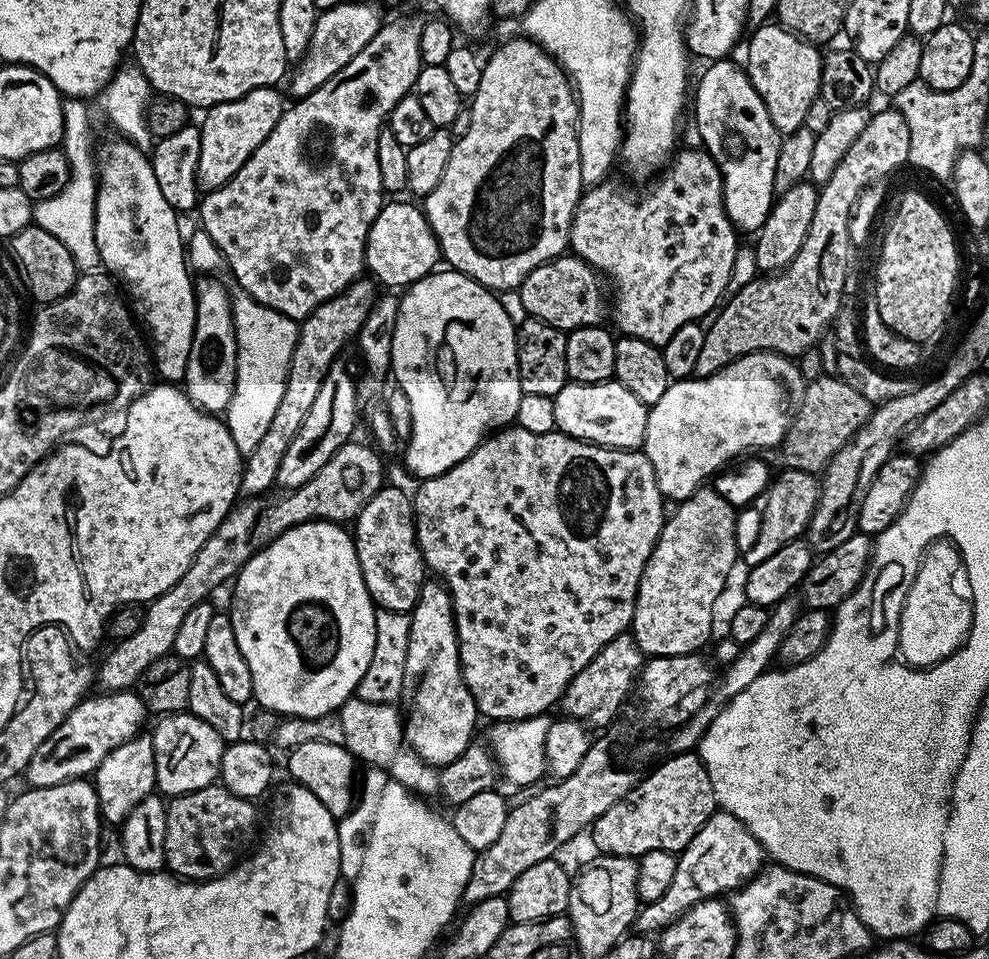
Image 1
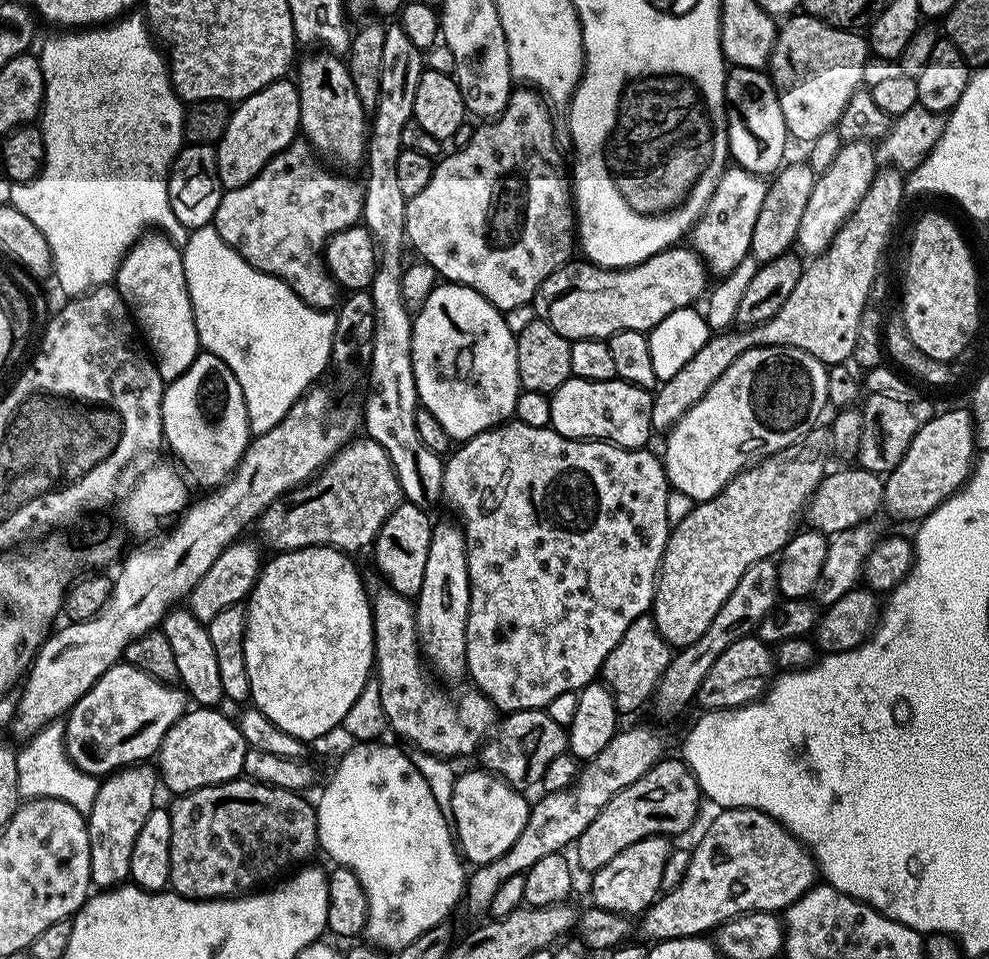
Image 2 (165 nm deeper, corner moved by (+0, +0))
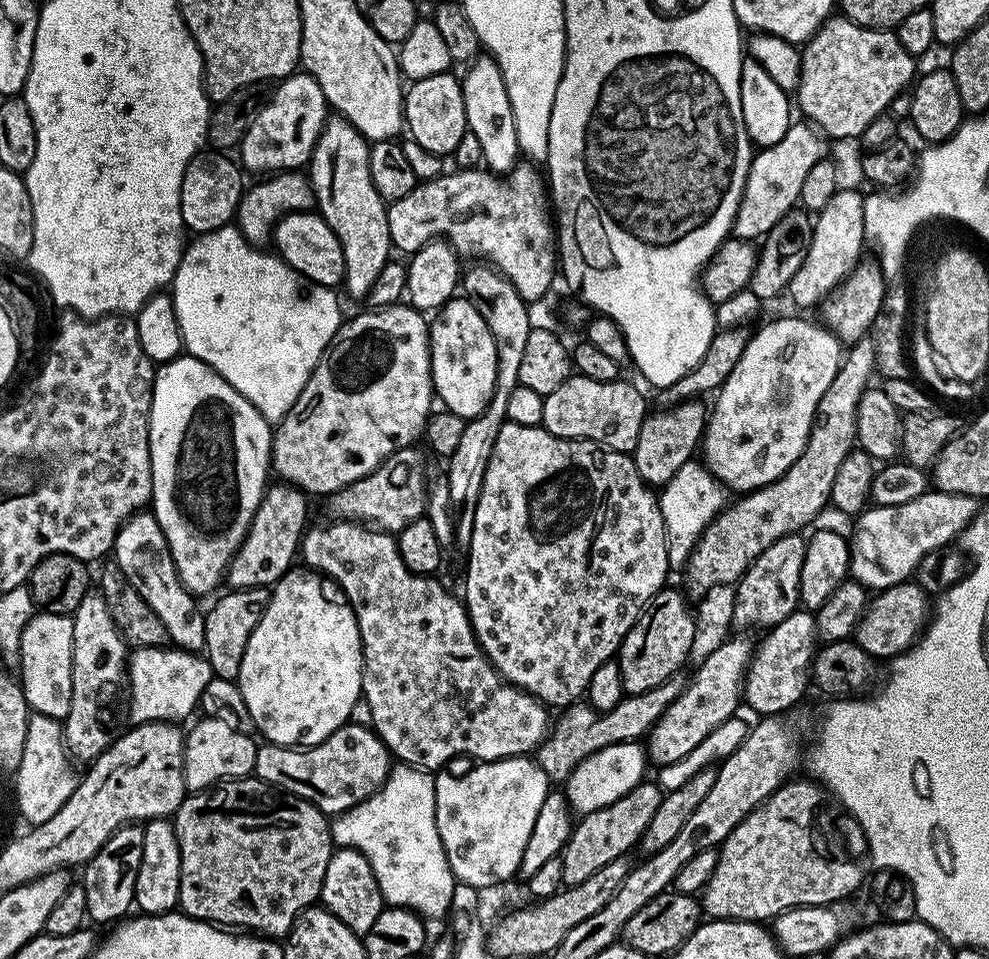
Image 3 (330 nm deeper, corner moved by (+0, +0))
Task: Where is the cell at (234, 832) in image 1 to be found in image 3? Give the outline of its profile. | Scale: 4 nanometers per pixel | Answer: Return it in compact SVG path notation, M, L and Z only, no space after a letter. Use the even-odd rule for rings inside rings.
M252 774L243 778L229 778L202 792L186 795L180 808L175 812L174 823L178 834L178 850L182 854L178 908L185 916L192 916L196 920L207 920L209 924L223 926L228 930L247 930L249 933L259 934L265 938L284 938L292 931L298 914L302 910L313 907L319 901L322 878L326 878L326 866L334 851L332 826L325 812L318 810L318 806L314 806L308 800L303 800L301 796L281 792L266 781L256 779Z

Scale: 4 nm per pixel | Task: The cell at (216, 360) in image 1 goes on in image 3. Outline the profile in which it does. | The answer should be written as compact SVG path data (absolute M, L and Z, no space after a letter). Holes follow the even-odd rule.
M181 354L167 364L157 367L154 378L154 390L152 391L152 405L150 406L150 426L148 427L148 445L150 446L150 466L152 467L152 498L150 510L155 514L158 526L162 526L162 534L166 534L166 542L170 554L174 558L174 566L180 575L180 581L186 586L186 590L197 598L203 598L207 592L215 593L216 587L225 579L230 562L234 554L242 546L246 534L250 530L250 522L260 505L260 499L264 497L269 487L270 465L272 462L272 438L273 425L253 406L230 382L226 382L206 362L187 354Z

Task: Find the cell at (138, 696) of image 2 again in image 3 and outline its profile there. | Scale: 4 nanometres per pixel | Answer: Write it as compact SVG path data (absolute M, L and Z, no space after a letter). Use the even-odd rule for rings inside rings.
M161 646L158 648L137 648L135 651L129 655L128 663L126 665L126 676L130 681L130 692L132 688L132 720L133 725L144 724L144 723L158 723L160 721L171 721L171 722L181 722L193 711L197 711L202 694L208 690L208 684L212 679L212 667L208 664L207 659L203 655L194 652L185 652L175 646Z

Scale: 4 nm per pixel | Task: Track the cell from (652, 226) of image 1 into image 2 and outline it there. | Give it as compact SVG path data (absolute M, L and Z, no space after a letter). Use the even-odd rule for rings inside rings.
M725 168L706 210L698 217L690 233L691 247L704 259L713 277L730 274L730 270L751 253L754 222L758 222L758 210L762 210L762 202L766 202L768 186L765 177L756 176L744 168Z

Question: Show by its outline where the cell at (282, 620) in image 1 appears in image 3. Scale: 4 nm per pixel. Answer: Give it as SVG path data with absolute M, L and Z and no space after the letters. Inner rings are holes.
M304 566L293 567L271 589L266 610L262 614L262 618L258 622L258 626L254 626L254 634L250 634L250 642L246 642L246 654L242 654L242 670L240 671L240 678L238 681L240 685L240 693L242 694L242 698L246 702L246 710L250 710L250 718L252 719L255 731L257 733L260 731L261 734L264 735L263 739L267 741L267 743L283 744L285 746L311 746L314 744L320 744L322 743L322 741L325 740L325 738L327 738L327 736L329 736L330 734L334 734L336 731L338 731L338 729L340 729L343 724L349 723L349 716L354 707L354 704L356 700L361 699L362 674L364 673L364 651L362 650L362 642L360 641L360 631L358 630L358 622L356 621L356 615L354 614L354 610L352 609L351 604L347 602L339 602L340 604L335 604L335 602L332 601L330 597L328 597L328 588L324 584L327 584L325 577L321 576L320 573L313 572Z

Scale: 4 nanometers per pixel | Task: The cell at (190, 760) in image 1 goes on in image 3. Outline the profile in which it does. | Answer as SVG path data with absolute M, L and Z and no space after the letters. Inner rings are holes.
M215 714L200 719L204 720L198 721L192 729L187 729L184 737L184 776L185 786L189 793L202 792L204 789L229 778L243 778L249 775L256 767L256 749L258 744L257 741L251 740L253 737L249 733L230 730L230 726L226 726L226 722L219 720Z

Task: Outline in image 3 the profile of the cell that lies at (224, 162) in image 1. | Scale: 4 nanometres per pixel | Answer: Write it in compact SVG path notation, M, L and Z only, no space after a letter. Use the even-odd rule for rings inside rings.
M303 70L285 76L275 85L267 106L256 113L254 122L250 122L250 130L246 130L238 145L239 163L247 171L249 168L252 172L264 172L260 174L303 169L311 161L312 151L329 116L328 99L313 76Z

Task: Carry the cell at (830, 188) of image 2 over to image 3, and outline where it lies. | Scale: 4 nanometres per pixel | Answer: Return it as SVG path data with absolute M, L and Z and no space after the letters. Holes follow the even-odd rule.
M838 190L834 198L821 212L815 213L812 226L812 241L798 274L790 278L787 299L792 299L800 308L812 308L824 303L845 278L856 269L862 259L866 237L864 234L864 196L856 192Z

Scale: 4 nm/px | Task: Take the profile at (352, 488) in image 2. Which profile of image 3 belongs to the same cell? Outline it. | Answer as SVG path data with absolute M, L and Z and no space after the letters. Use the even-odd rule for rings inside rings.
M419 447L398 450L390 458L383 460L366 478L350 482L342 490L330 497L332 516L338 520L363 522L381 532L399 534L410 522L421 519L428 507L429 473L424 473L424 456Z

